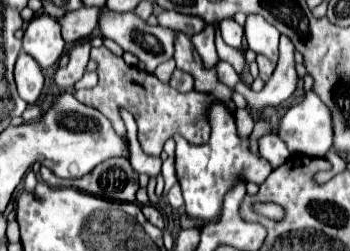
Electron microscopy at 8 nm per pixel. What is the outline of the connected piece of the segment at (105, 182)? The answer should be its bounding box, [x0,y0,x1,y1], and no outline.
[39,157,139,201]

